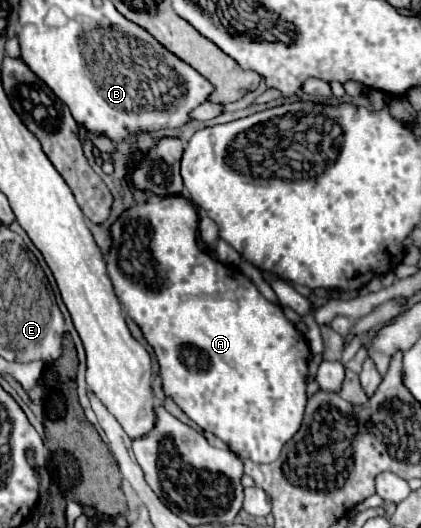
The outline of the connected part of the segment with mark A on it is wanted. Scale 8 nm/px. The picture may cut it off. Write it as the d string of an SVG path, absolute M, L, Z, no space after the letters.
M169 195L159 201L145 201L145 203L135 203L127 211L123 211L117 221L109 227L111 233L111 249L103 257L107 263L107 273L111 277L113 289L117 299L121 301L125 315L129 315L145 335L147 343L153 347L157 361L159 361L159 377L163 383L163 393L173 399L183 413L195 421L201 429L207 433L213 433L219 437L235 455L241 459L251 459L255 463L273 463L277 455L281 453L281 447L299 431L301 421L303 421L303 411L307 403L305 387L307 387L307 357L309 357L309 345L305 337L295 329L295 325L283 315L281 305L267 301L257 287L235 267L227 267L215 259L211 259L207 253L199 249L199 259L197 259L197 209L193 203L181 195Z

